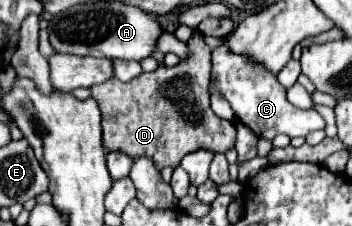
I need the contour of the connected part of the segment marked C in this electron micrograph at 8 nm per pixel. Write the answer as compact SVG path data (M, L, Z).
M213 50L211 86L217 86L217 90L221 90L223 98L231 104L235 116L245 126L249 126L257 138L273 140L277 134L289 134L290 138L305 138L309 132L325 128L325 120L317 110L295 108L287 100L285 88L277 82L277 78L273 78L271 74L265 74L265 70L261 70L259 66L249 66L245 58L237 58L237 54L229 54L229 50Z

